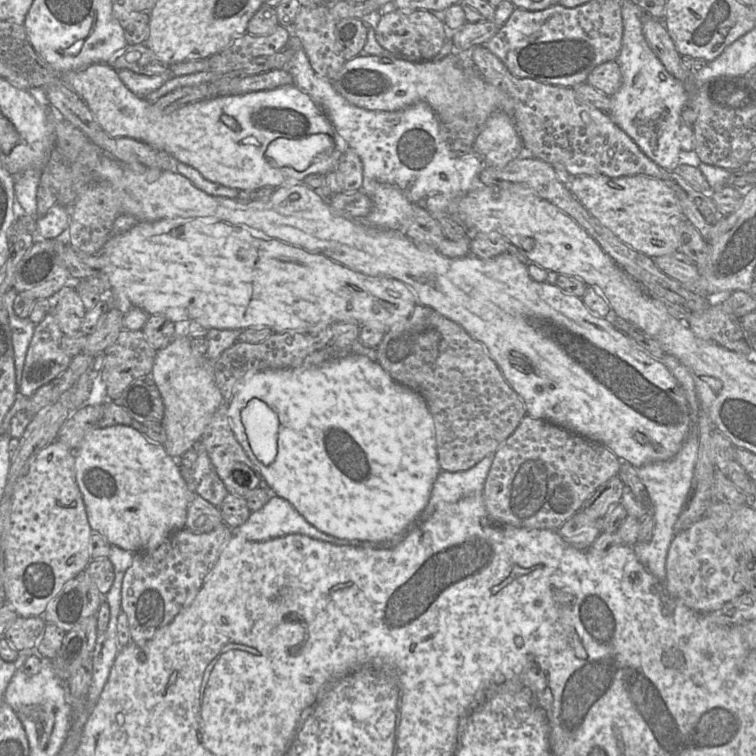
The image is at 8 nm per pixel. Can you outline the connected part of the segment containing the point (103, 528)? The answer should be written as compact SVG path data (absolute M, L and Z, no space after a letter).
M127 425L95 427L82 440L75 453L76 482L83 496L89 525L107 538L111 545L140 552L161 545L172 533L185 528L190 488L177 459L167 454L163 444L149 440Z

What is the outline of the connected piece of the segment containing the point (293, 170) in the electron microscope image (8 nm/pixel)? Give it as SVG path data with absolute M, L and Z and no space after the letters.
M96 63L75 72L66 72L62 81L87 104L109 136L144 142L193 167L205 179L237 190L257 190L265 186L277 188L286 182L303 182L310 174L326 175L336 170L339 158L348 147L324 112L293 84L192 102L159 119L150 120L148 108L151 103L131 92L108 63Z

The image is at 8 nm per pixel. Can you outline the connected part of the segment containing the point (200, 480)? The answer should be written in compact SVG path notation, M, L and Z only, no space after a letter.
M198 441L193 446L198 454L192 473L194 492L212 505L220 507L229 492L218 476L203 444Z

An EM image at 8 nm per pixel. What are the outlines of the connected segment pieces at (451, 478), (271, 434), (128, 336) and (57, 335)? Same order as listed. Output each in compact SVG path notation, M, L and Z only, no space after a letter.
M491 453L464 471L440 471L434 482L428 504L431 504L431 507L441 507L443 502L454 502L467 496L482 496L494 456L495 453Z
M253 398L242 410L241 421L249 435L254 455L261 463L271 464L277 455L277 415L265 402Z
M123 329L104 353L100 373L108 400L116 401L133 381L151 374L157 351L149 345L142 329Z
M52 308L34 330L29 344L18 392L30 397L37 389L55 379L71 363L61 348L62 333Z

